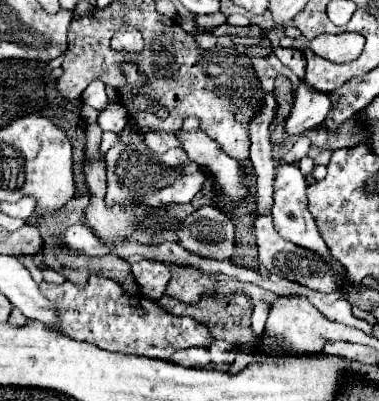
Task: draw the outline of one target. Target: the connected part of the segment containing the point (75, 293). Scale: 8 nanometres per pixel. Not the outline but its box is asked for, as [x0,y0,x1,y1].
[39,275,213,359]

